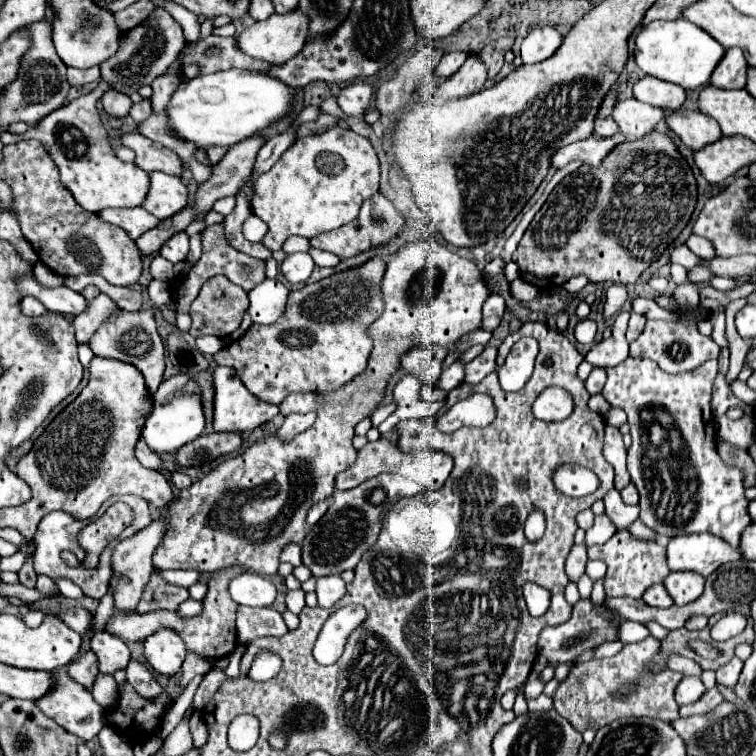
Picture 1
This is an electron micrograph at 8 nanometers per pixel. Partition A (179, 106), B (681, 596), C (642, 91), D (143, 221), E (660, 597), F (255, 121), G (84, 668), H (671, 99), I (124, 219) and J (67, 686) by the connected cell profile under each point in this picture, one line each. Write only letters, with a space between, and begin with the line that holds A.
A F
B
C H
D I
E
G
J

